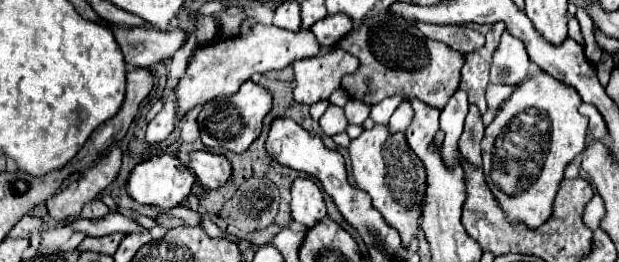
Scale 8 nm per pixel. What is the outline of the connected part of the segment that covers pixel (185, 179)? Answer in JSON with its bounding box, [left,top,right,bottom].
[127,155,195,209]

